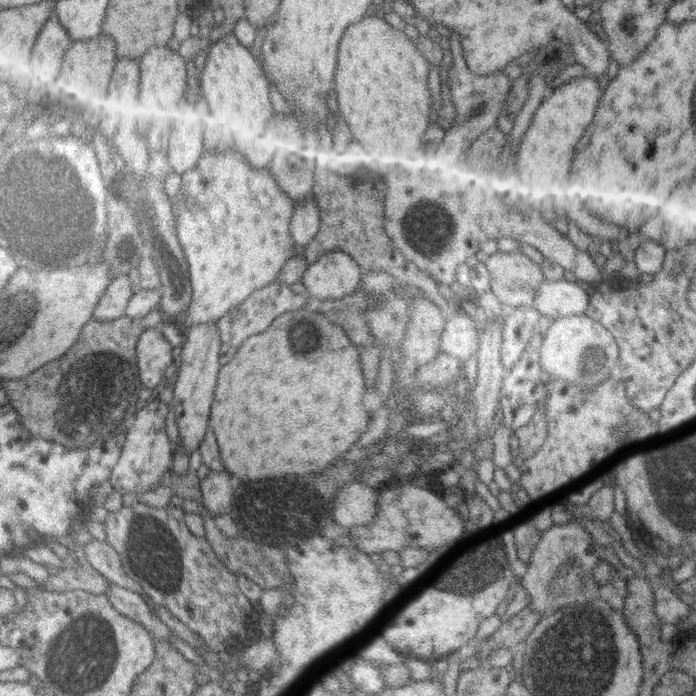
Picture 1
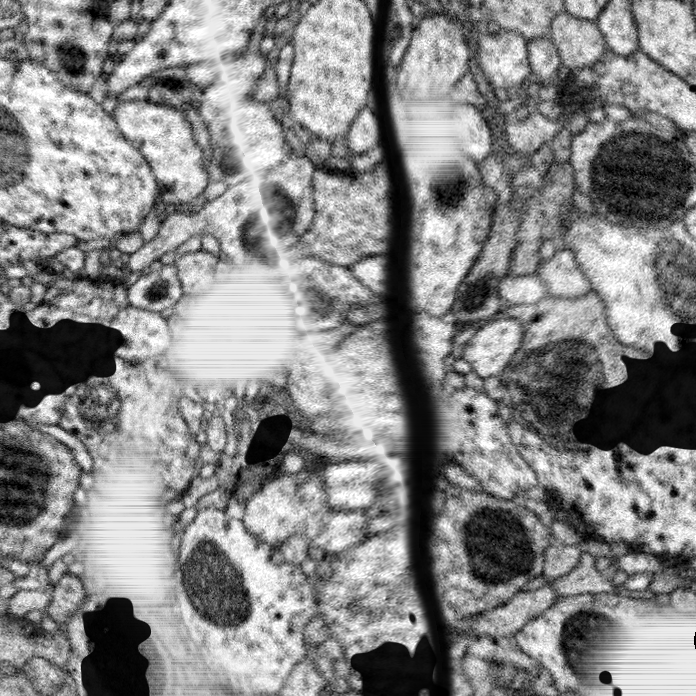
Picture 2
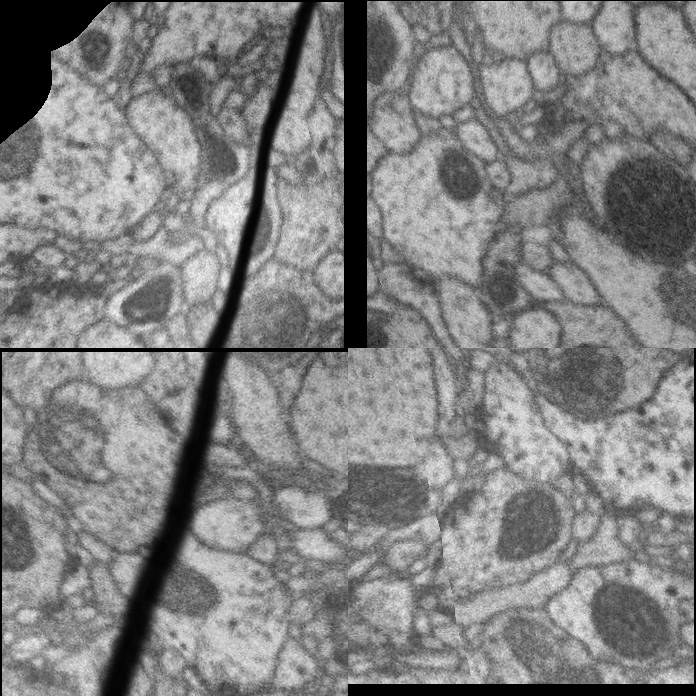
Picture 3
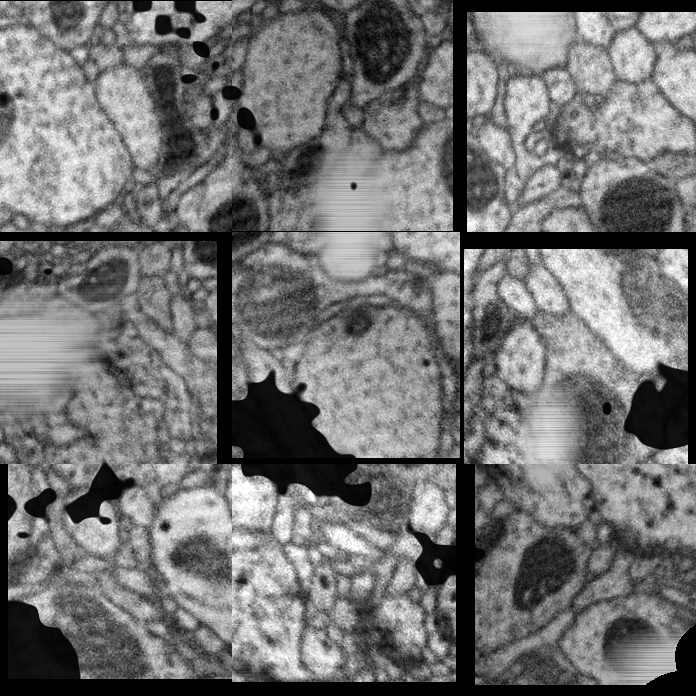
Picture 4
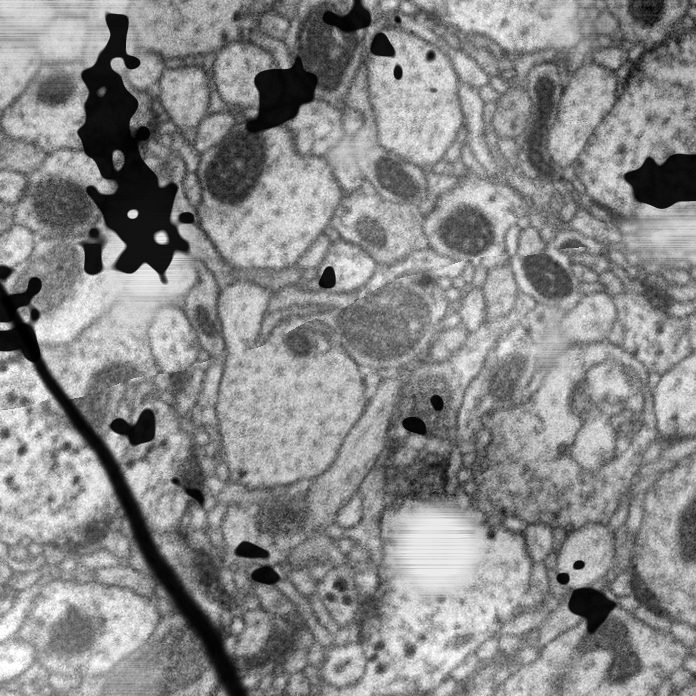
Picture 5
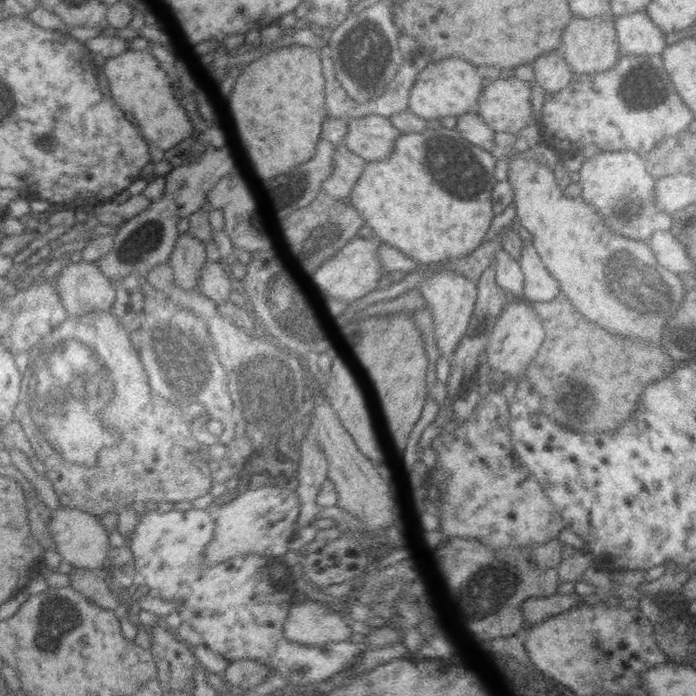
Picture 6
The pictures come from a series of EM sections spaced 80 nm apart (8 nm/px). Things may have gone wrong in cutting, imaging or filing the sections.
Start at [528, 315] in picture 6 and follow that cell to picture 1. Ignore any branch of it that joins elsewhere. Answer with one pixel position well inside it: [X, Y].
[154, 356]

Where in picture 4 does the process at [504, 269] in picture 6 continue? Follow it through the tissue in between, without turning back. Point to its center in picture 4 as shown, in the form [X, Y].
[514, 292]

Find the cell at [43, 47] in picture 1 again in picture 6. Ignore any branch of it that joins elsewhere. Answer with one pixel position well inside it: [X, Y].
[638, 35]

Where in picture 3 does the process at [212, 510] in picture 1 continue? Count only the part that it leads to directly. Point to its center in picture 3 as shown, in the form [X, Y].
[436, 472]

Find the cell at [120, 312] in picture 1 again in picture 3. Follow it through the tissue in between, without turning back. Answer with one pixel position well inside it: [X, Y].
[572, 279]

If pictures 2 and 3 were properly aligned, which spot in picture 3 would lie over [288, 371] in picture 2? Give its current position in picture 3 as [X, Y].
[242, 394]

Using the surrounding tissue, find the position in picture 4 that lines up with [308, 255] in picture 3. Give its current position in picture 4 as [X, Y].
[314, 239]

